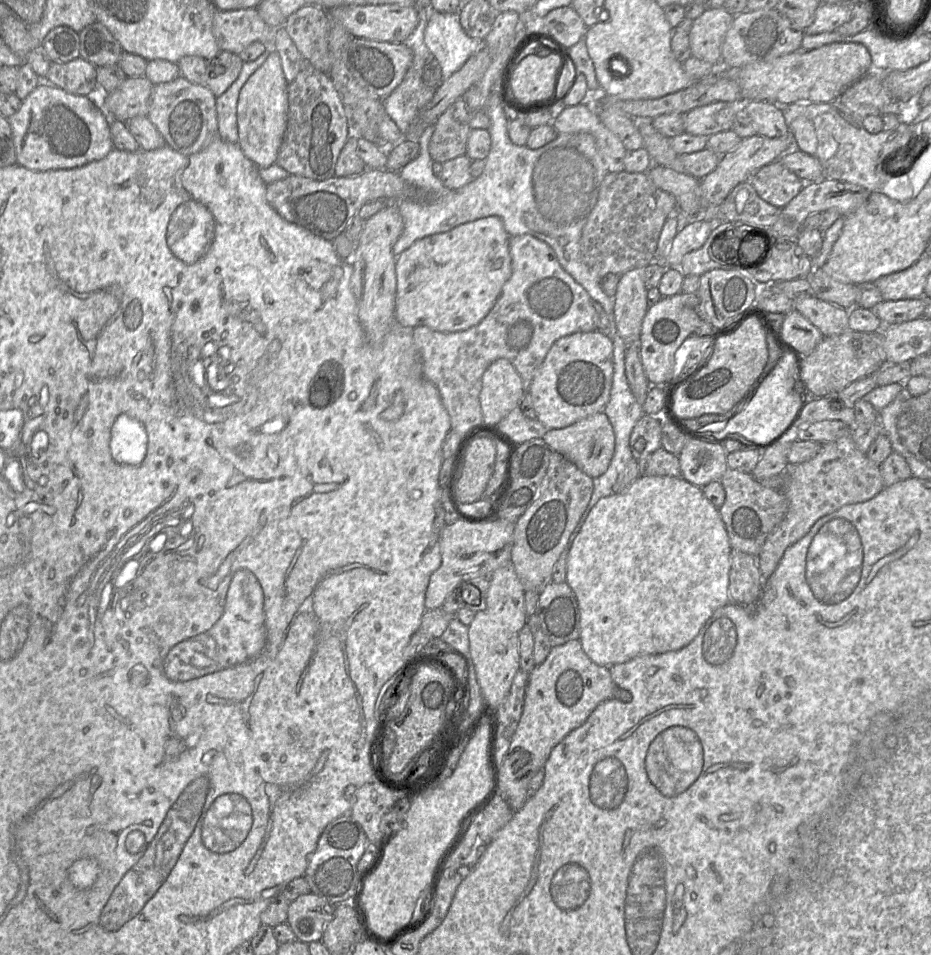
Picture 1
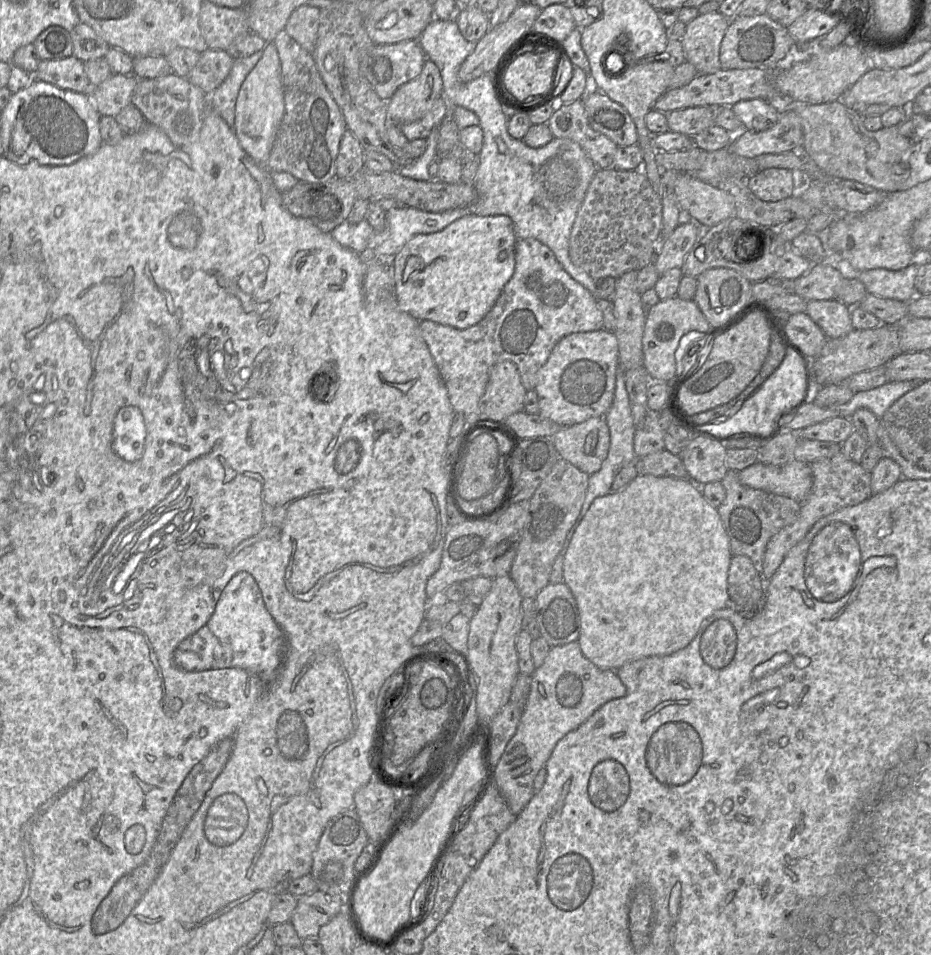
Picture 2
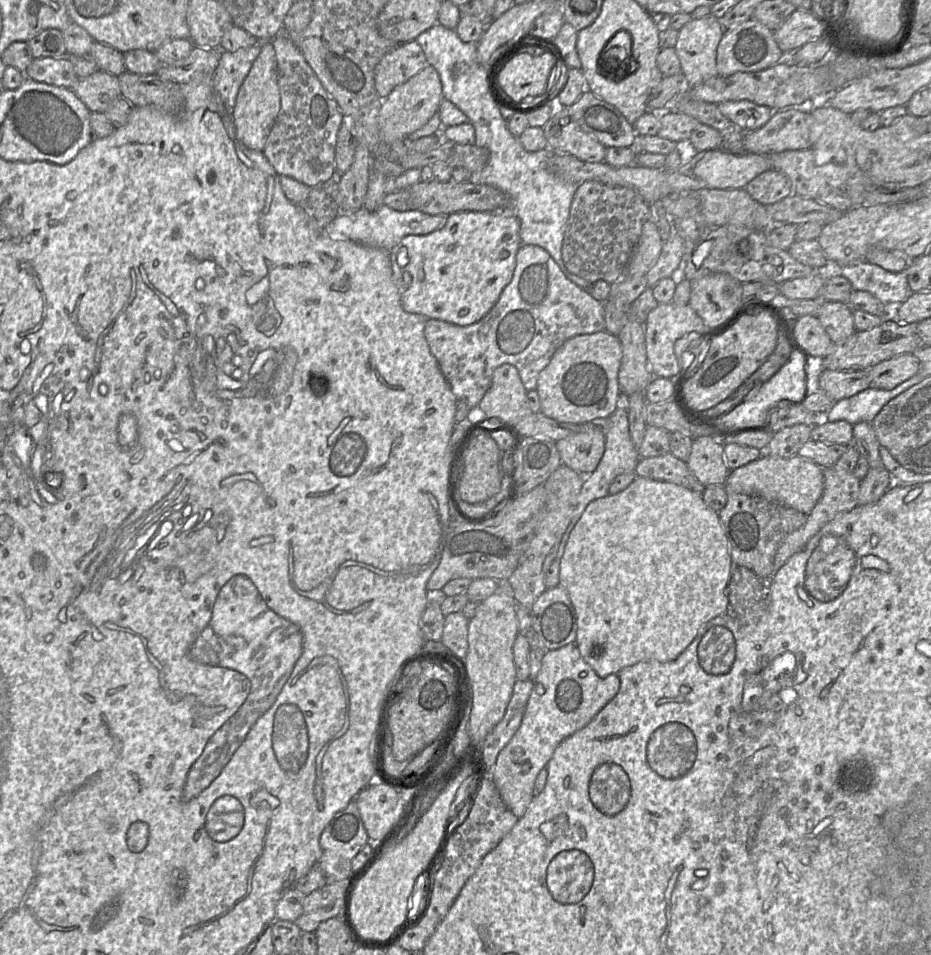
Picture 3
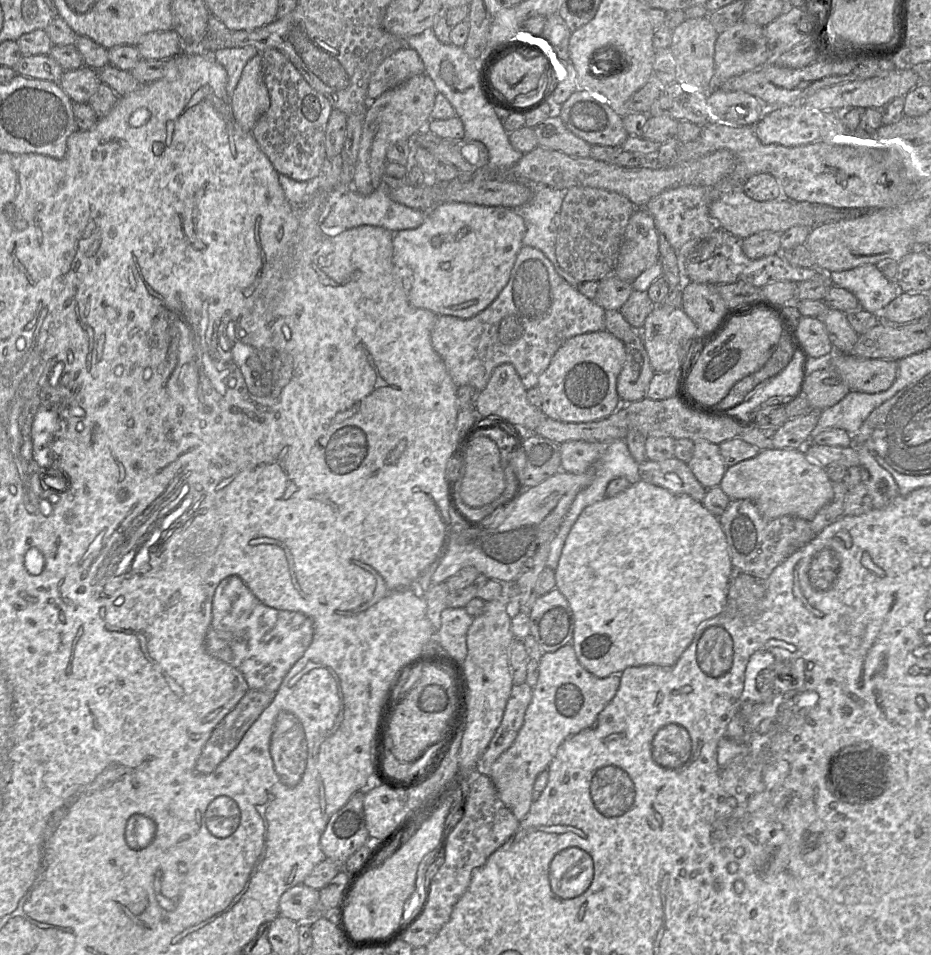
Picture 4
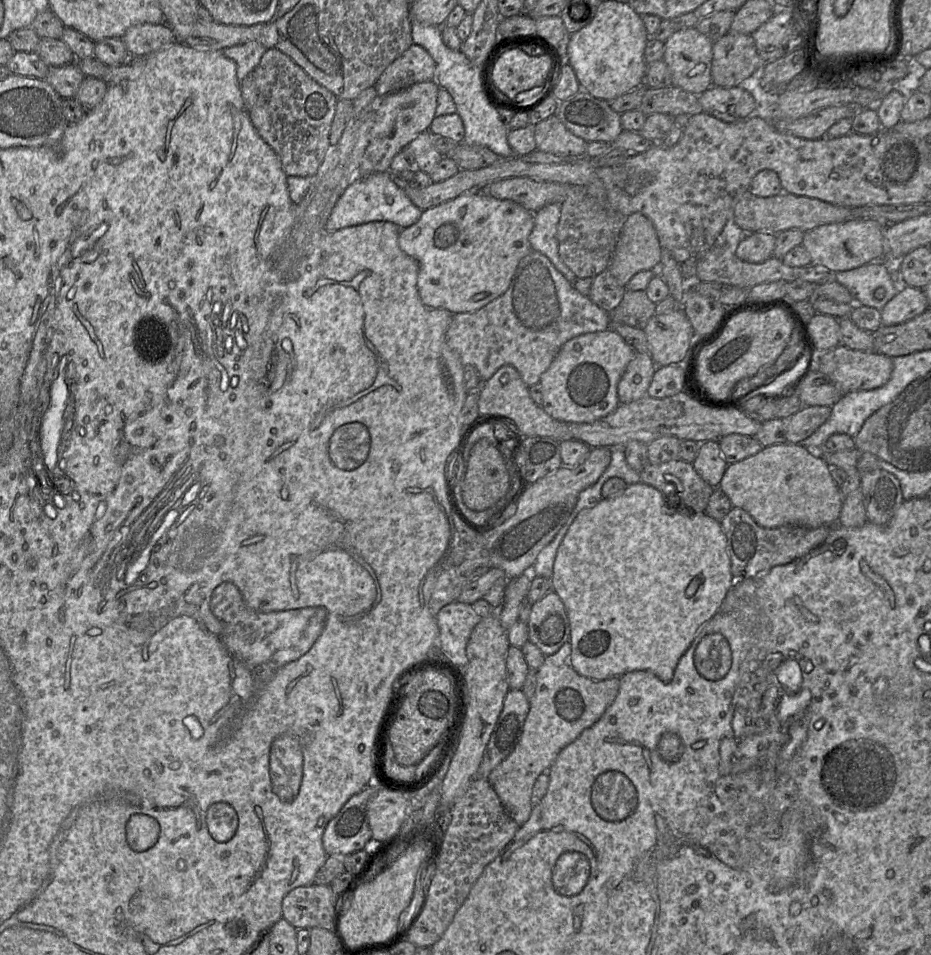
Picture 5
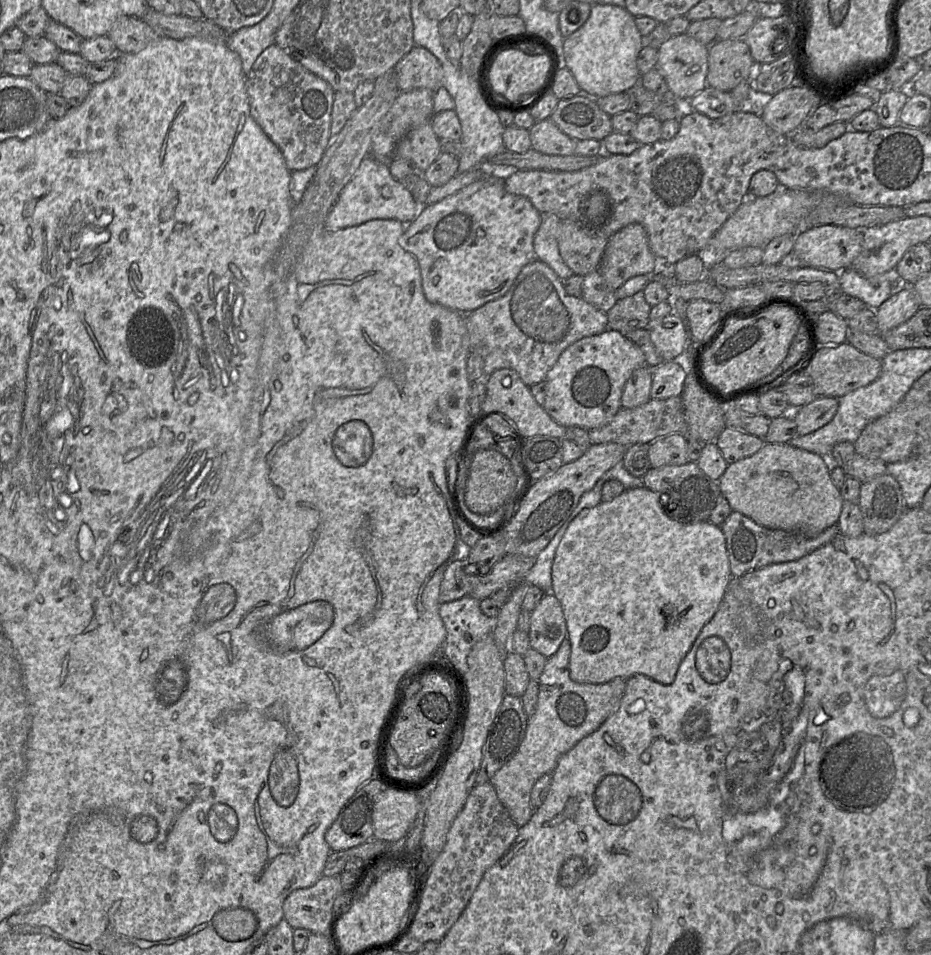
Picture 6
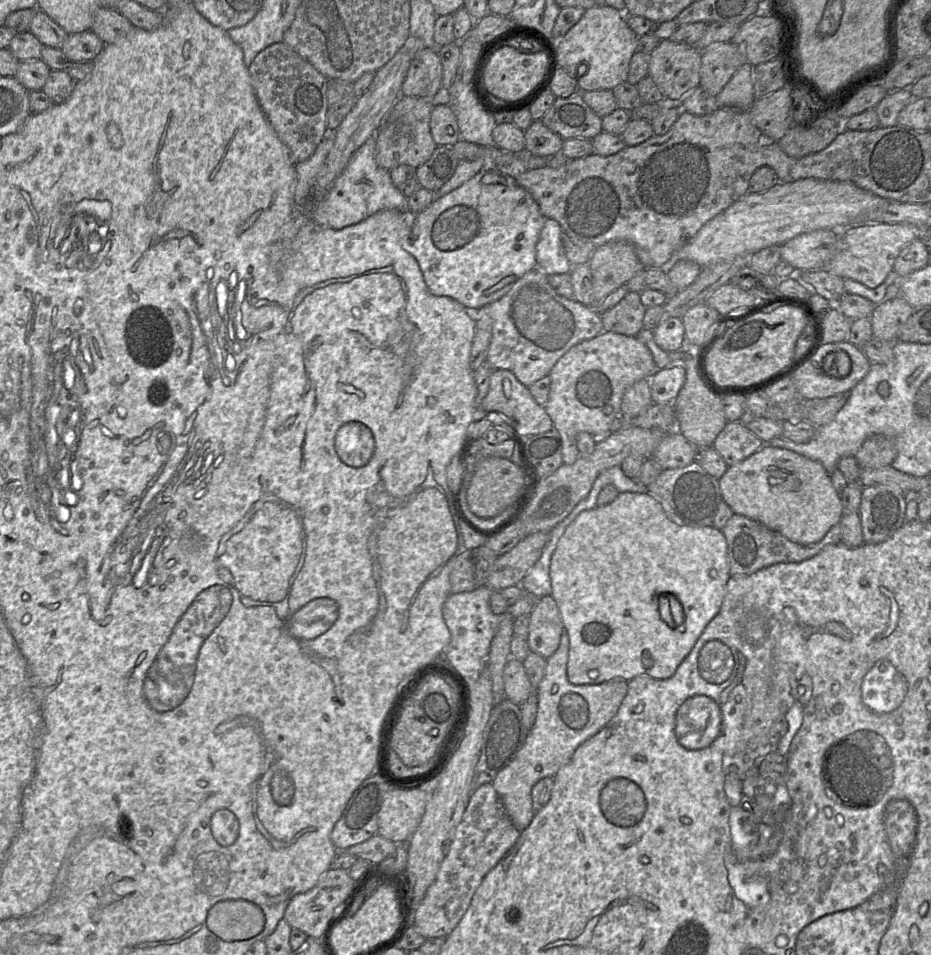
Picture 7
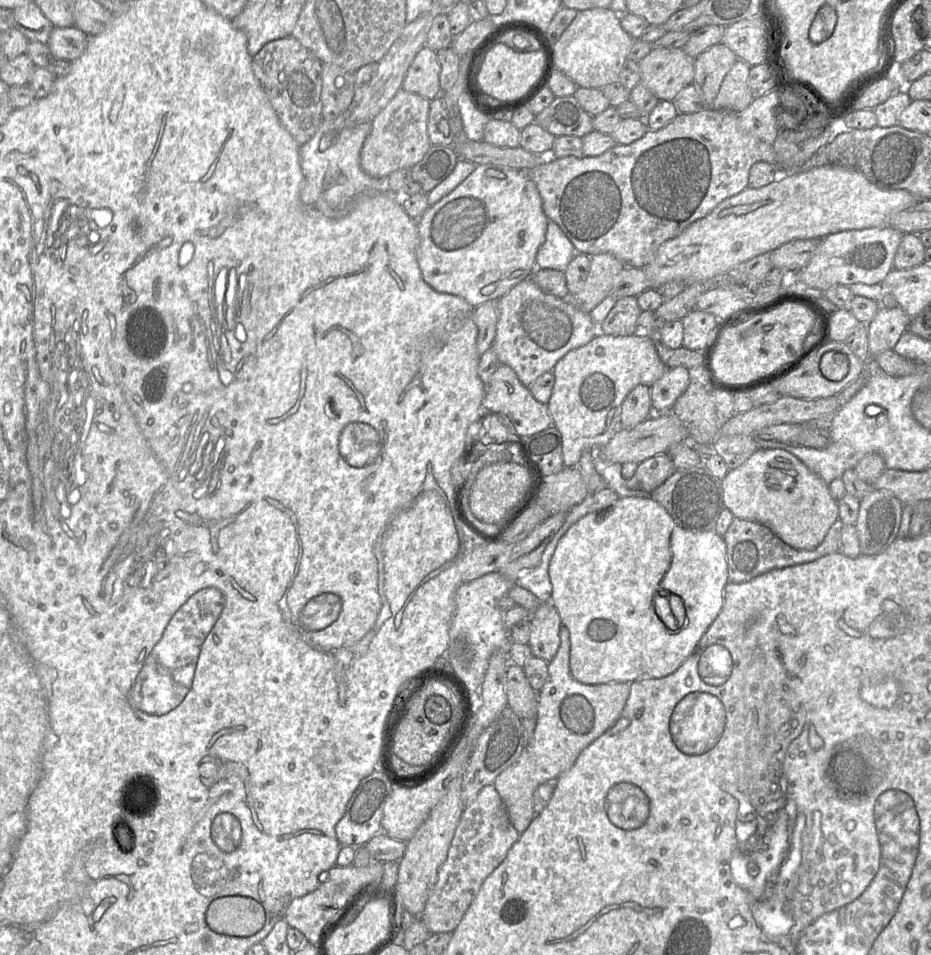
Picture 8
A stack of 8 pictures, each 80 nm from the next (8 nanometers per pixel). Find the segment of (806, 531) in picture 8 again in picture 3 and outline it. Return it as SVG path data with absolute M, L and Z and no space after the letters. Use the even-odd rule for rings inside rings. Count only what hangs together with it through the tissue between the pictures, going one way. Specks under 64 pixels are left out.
M762 455L755 461L731 470L724 487L726 492L757 495L770 502L794 508L807 516L822 496L823 469L799 455L790 458Z

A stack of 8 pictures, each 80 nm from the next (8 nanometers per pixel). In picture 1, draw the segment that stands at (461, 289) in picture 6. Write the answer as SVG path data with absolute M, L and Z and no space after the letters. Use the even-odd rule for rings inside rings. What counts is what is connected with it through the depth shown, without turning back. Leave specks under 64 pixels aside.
M488 216L415 241L396 258L396 322L406 328L425 325L441 332L463 331L479 324L512 274L509 239L500 217Z

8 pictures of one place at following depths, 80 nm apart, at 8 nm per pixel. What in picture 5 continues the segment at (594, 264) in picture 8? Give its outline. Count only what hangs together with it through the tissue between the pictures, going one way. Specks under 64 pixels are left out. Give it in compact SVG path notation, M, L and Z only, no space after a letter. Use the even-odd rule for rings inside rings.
M641 213L627 217L607 271L621 286L640 271L658 268L661 244L649 218Z

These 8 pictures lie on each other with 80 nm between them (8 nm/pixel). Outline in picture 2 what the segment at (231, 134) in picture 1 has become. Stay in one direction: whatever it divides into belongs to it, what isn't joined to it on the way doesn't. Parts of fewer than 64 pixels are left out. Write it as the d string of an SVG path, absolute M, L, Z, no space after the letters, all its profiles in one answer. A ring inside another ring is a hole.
M263 50L249 57L234 59L232 69L226 79L210 95L210 105L226 123L233 128L236 101L246 77L263 55Z

